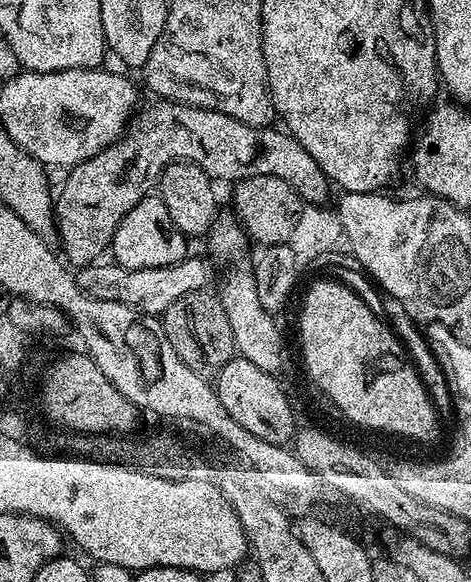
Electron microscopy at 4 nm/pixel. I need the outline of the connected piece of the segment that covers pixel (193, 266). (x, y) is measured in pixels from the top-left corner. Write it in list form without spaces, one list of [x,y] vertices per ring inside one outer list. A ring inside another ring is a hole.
[[[188,255],[175,265],[143,269],[126,269],[117,263],[83,265],[74,273],[74,282],[80,287],[80,291],[84,291],[92,299],[104,299],[108,303],[124,303],[124,307],[132,307],[141,313],[161,315],[168,311],[168,307],[172,307],[172,303],[176,303],[176,299],[211,288],[210,280],[213,279],[214,273],[210,270],[211,262],[203,257]]]

